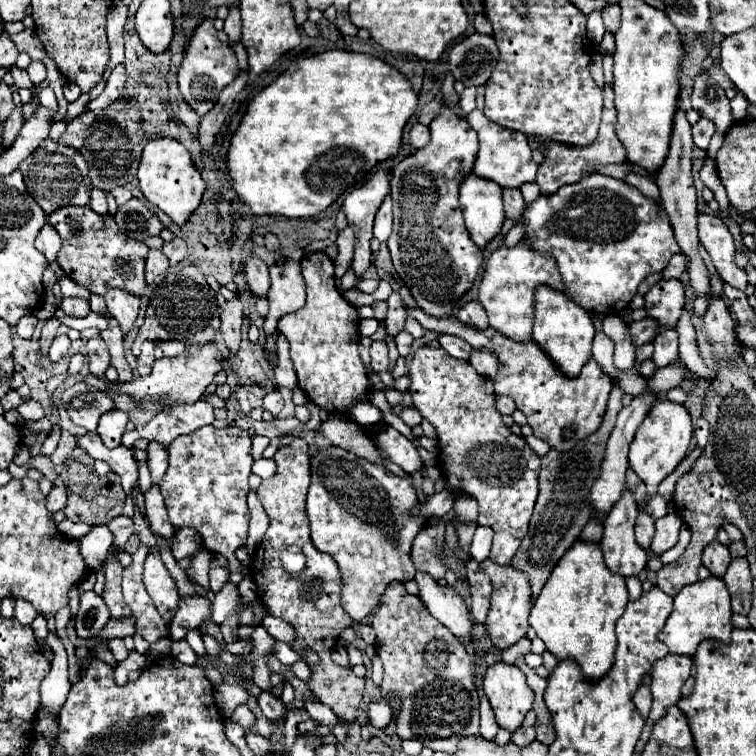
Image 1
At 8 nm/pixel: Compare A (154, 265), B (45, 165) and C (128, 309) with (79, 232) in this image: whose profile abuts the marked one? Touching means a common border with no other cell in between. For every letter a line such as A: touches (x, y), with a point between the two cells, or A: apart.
A: touches (144, 267)
B: touches (65, 206)
C: touches (121, 289)

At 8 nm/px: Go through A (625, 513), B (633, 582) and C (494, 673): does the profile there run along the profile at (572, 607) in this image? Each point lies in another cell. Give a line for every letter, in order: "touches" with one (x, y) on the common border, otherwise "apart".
A: touches (607, 564)
B: touches (627, 589)
C: apart

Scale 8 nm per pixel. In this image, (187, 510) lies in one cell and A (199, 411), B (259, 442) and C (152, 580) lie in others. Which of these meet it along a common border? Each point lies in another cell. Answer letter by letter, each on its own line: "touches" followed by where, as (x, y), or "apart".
A: touches (188, 433)
B: touches (251, 447)
C: apart

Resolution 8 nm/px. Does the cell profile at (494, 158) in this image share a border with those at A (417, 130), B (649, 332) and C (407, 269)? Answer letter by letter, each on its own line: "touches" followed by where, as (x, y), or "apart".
A: apart
B: apart
C: touches (477, 139)

